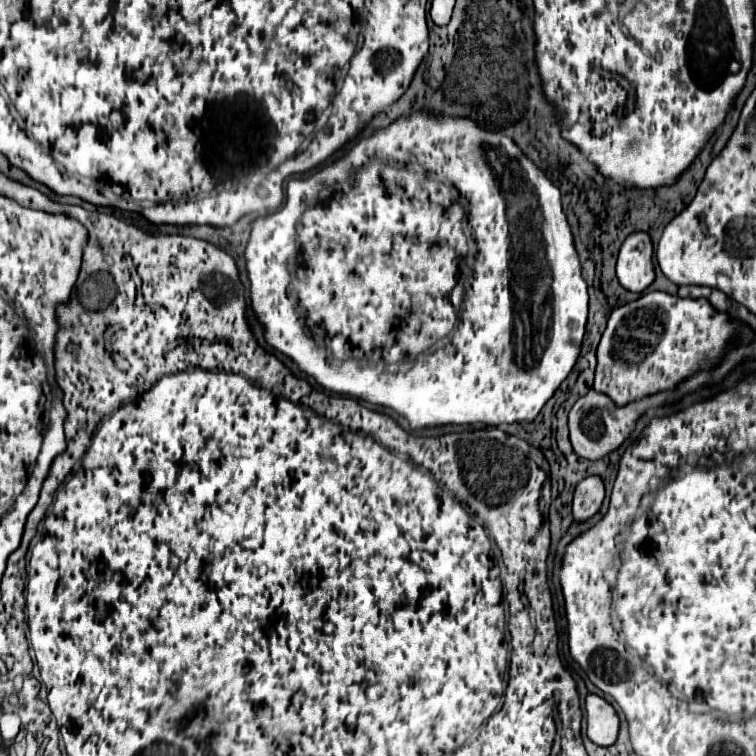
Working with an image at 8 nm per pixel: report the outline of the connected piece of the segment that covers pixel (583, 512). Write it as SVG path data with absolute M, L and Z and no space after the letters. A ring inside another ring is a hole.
M587 475L583 477L573 493L573 517L577 521L585 521L591 515L595 515L603 503L605 497L605 487L601 477L597 475Z

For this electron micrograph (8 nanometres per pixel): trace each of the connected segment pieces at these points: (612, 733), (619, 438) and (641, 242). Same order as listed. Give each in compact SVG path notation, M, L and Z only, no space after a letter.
M589 693L585 697L585 711L587 711L587 737L595 745L611 745L617 739L619 717L615 709L599 695Z
M593 387L575 401L575 405L569 411L569 433L571 433L571 445L575 449L575 453L583 459L601 459L607 453L611 453L613 449L617 449L633 431L635 421L639 419L639 415L651 407L651 405L663 405L665 401L673 401L675 397L643 397L637 401L631 401L623 407L615 405L605 393L595 391Z
M635 231L627 235L617 257L617 279L633 293L641 293L653 279L653 245L645 231Z

